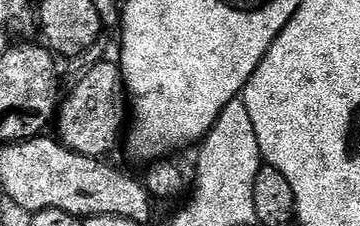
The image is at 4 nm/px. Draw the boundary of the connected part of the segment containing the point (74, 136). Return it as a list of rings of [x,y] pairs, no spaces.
[[[117,60],[98,61],[74,86],[70,94],[61,98],[58,112],[56,114],[56,129],[58,125],[57,140],[61,141],[65,149],[76,151],[85,157],[97,157],[99,159],[109,158],[109,153],[118,145],[118,136],[123,136],[122,109],[124,113],[124,78]]]

